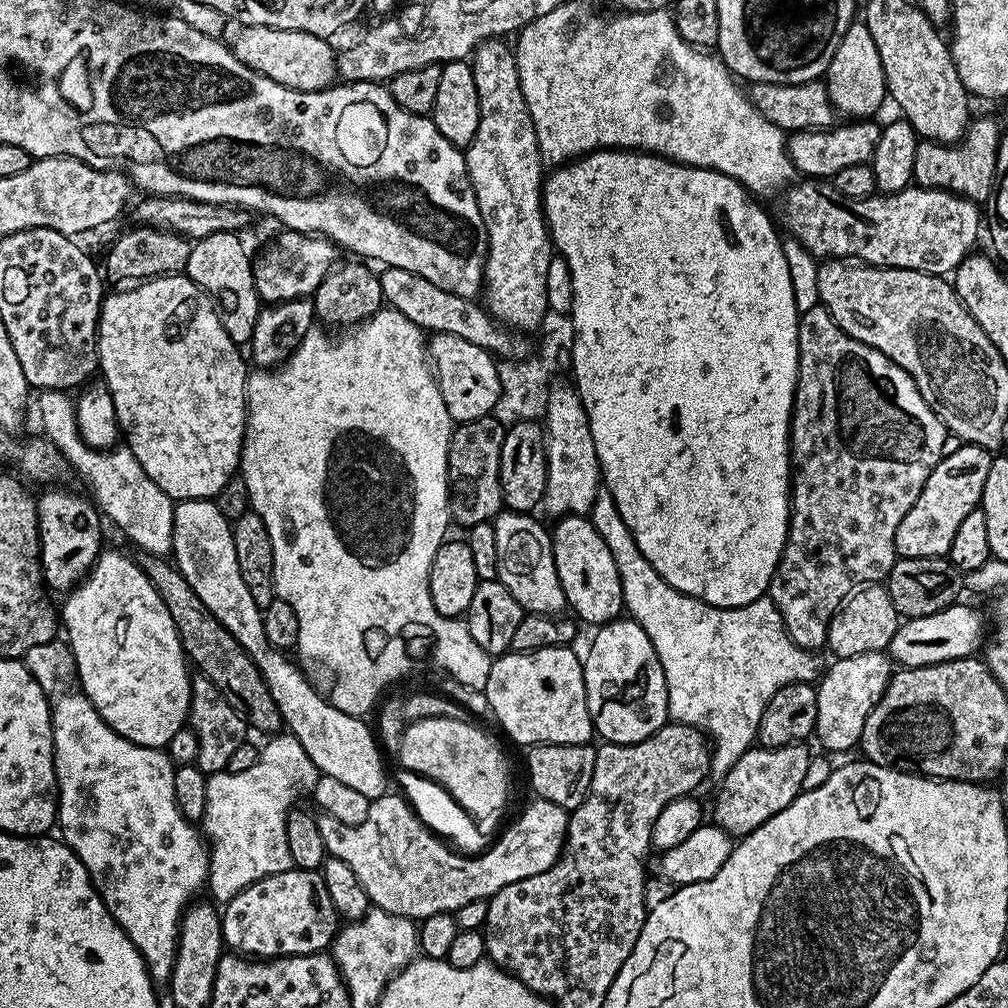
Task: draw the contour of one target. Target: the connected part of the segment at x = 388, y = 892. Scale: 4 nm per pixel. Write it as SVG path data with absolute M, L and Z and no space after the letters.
M385 794L371 801L368 815L361 824L341 824L335 816L327 814L316 816L316 825L322 834L322 842L326 842L328 856L342 858L342 862L346 862L346 866L354 870L369 901L375 907L377 904L381 908L379 911L384 914L407 916L413 922L430 918L430 914L454 914L459 908L466 906L466 902L488 900L495 892L502 890L502 886L510 886L510 882L518 882L522 878L530 878L534 874L550 870L550 866L556 864L564 850L569 813L557 804L551 804L549 800L533 799L533 804L493 842L492 848L490 844L479 854L461 854L421 824L403 795L395 795Z

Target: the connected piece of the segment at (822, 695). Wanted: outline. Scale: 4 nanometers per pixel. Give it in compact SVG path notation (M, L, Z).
M884 652L854 654L831 662L815 685L818 714L814 736L832 752L848 752L859 745L866 718L894 675L894 664Z

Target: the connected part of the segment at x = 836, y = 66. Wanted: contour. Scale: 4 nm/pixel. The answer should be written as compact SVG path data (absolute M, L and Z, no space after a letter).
M854 22L842 34L842 42L838 42L838 50L834 50L834 58L830 58L830 66L826 73L828 96L837 113L848 118L872 118L877 114L880 103L886 100L886 85L882 58L878 58L878 46L874 46L874 38L863 22Z

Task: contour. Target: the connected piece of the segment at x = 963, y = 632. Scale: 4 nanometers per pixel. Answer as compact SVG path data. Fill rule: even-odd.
M957 602L938 614L922 618L908 618L897 627L886 652L897 665L905 668L921 668L927 664L941 664L947 660L962 660L973 655L981 647L984 636L984 620L965 602Z

